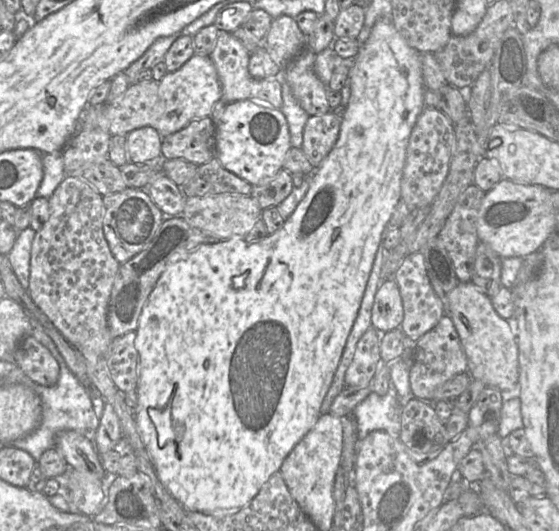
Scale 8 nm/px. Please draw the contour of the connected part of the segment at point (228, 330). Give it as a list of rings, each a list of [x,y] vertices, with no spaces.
[[[382,18],[378,20],[372,27],[369,36],[365,42],[359,47],[357,56],[352,60],[349,70],[351,96],[349,103],[346,107],[345,113],[341,119],[340,131],[338,139],[330,151],[328,156],[324,159],[321,165],[315,169],[311,175],[311,184],[309,189],[300,201],[294,212],[290,217],[285,220],[282,228],[276,232],[268,235],[267,237],[256,242],[247,242],[244,238],[230,238],[221,240],[217,243],[202,244],[195,249],[191,250],[184,256],[181,256],[176,261],[173,261],[165,271],[160,275],[155,287],[150,293],[147,302],[145,303],[138,321],[136,329],[135,347],[139,354],[139,378],[137,385],[137,405],[134,410],[134,416],[138,429],[140,431],[142,440],[145,444],[146,450],[149,454],[150,460],[155,468],[156,474],[163,484],[163,486],[170,492],[170,494],[185,508],[197,511],[210,512],[218,509],[237,508],[238,511],[244,508],[250,501],[258,494],[262,486],[270,479],[270,477],[278,472],[284,459],[292,451],[295,445],[308,433],[313,427],[319,416],[321,415],[321,404],[323,399],[333,381],[336,368],[339,364],[346,339],[352,327],[353,321],[359,309],[360,301],[367,280],[369,278],[375,255],[378,246],[382,240],[382,232],[388,224],[391,216],[393,215],[397,205],[401,201],[401,179],[405,165],[406,150],[411,131],[414,124],[425,108],[424,92],[425,86],[422,75],[422,64],[420,52],[410,47],[403,36],[397,31],[390,18]]]

